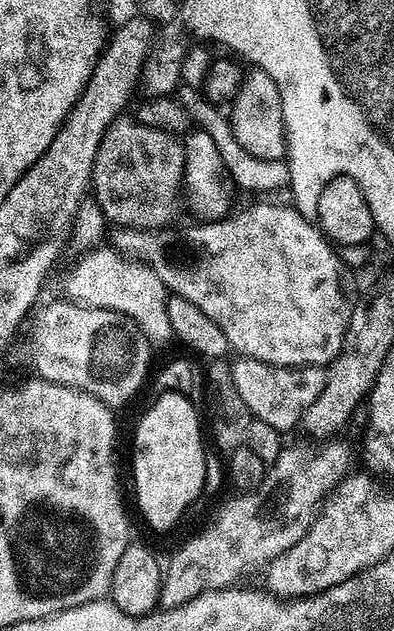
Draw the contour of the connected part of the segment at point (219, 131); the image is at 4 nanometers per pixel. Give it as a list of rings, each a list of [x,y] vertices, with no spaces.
[[[182,85],[176,91],[175,97],[189,111],[190,119],[203,131],[211,140],[215,140],[215,148],[219,148],[219,156],[223,156],[225,173],[229,175],[232,185],[241,190],[250,190],[254,196],[269,193],[272,190],[283,189],[289,185],[289,163],[285,160],[259,160],[259,156],[251,156],[239,140],[235,140],[235,132],[231,128],[228,117],[224,113],[220,114],[218,107],[214,103],[203,100],[200,89]]]

